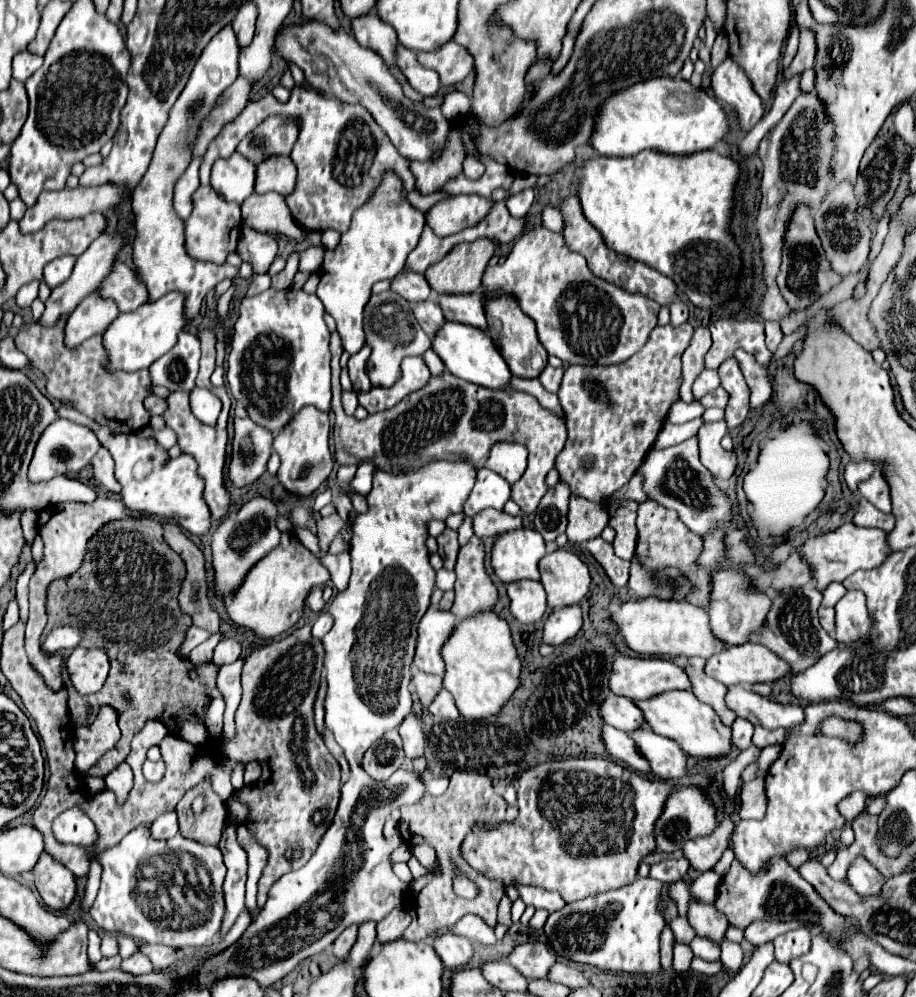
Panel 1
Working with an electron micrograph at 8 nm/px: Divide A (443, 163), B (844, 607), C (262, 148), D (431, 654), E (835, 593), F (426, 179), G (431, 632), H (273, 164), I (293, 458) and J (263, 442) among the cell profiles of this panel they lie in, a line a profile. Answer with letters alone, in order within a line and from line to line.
A F
B
C
D G
E
H
I
J

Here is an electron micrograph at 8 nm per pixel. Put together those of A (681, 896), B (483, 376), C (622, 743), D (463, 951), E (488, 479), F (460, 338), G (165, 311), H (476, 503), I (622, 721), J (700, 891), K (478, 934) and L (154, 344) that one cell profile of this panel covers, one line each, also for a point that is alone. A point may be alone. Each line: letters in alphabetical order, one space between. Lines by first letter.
A
B F
C
D
E H
G L
I
J
K

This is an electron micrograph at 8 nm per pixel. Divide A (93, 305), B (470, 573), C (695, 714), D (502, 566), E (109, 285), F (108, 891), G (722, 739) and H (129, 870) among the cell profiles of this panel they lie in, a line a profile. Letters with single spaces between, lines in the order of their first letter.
A
B
C G
D
E
F H

